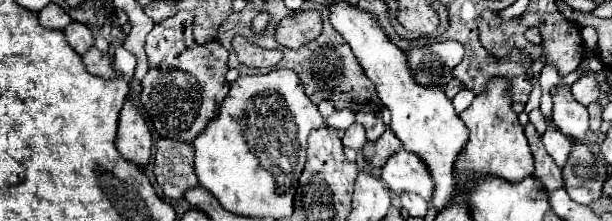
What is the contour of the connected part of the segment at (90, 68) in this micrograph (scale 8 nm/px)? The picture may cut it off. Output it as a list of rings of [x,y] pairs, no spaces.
[[[90,47],[82,55],[82,61],[86,65],[86,71],[92,73],[92,75],[98,75],[98,77],[104,77],[104,79],[114,79],[116,77],[116,73],[110,67],[110,57],[106,53],[98,51],[96,47]]]

